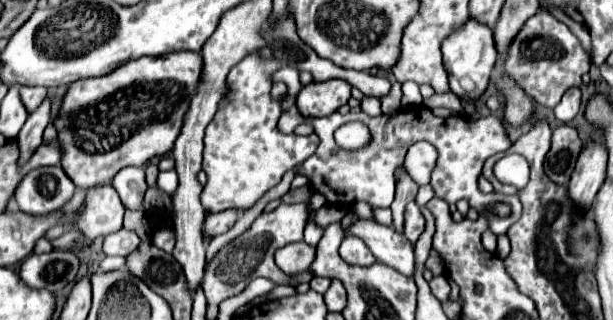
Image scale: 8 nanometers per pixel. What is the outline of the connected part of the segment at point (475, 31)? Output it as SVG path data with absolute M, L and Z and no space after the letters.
M469 17L469 23L465 23L465 27L457 27L457 31L453 31L453 35L449 35L445 43L441 43L441 53L443 53L445 71L449 75L451 91L459 97L467 95L471 99L477 99L487 89L489 75L493 71L495 57L497 57L495 43L493 43L493 31L489 31L489 27Z

